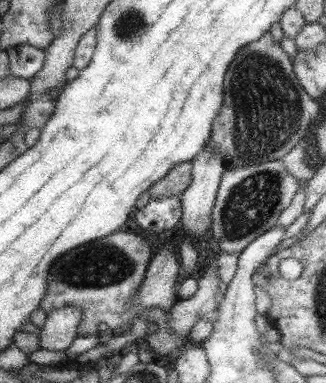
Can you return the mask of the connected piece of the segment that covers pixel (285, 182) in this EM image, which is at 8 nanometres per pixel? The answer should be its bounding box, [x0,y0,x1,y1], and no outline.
[213,160,301,253]

